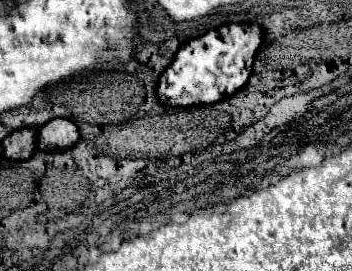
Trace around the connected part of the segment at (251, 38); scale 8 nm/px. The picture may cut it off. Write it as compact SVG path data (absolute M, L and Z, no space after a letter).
M222 25L182 45L156 83L156 97L168 107L208 105L234 95L250 77L264 31L258 25Z

